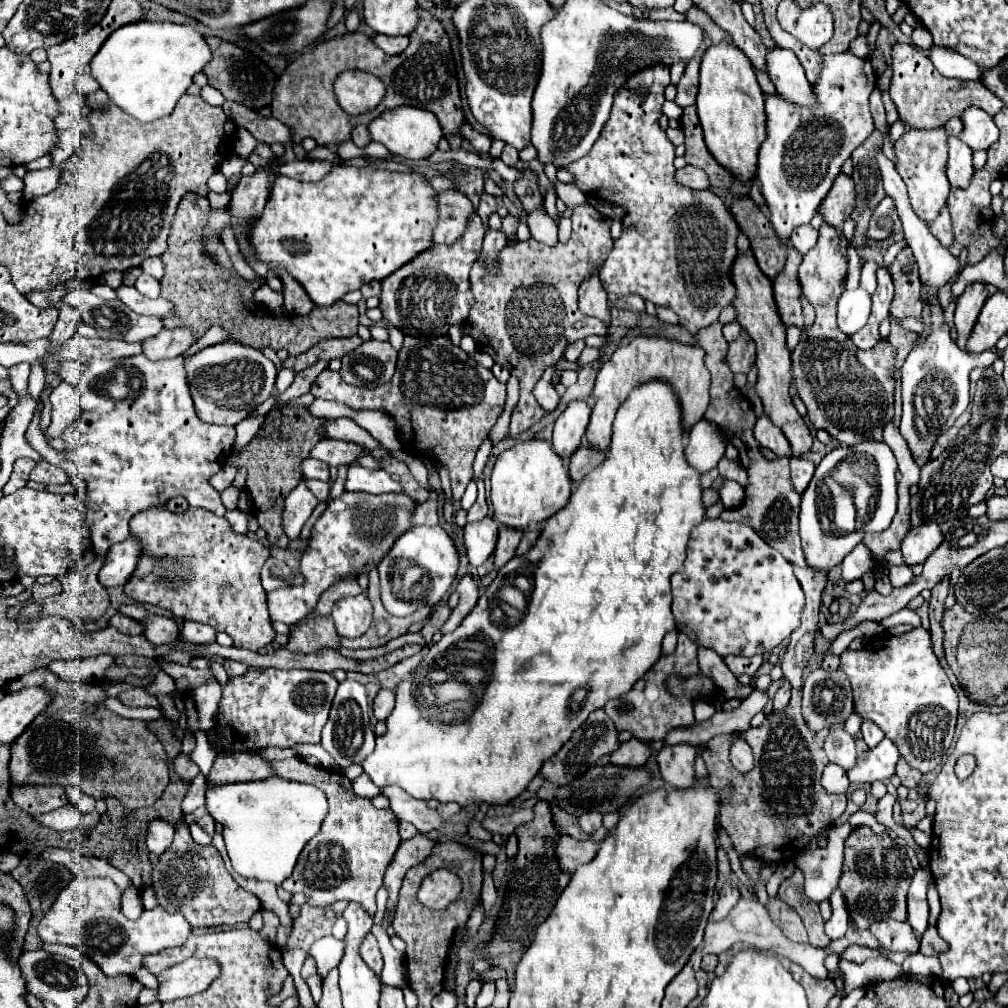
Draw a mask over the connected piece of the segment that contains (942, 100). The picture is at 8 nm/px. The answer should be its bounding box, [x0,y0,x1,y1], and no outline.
[889,45,1003,127]

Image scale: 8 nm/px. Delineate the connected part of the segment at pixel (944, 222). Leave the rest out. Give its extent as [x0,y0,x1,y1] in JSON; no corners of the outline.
[927,207,953,247]

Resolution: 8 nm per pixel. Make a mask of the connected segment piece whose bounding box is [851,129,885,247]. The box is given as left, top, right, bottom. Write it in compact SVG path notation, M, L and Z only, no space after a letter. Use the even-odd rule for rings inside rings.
M875 129L857 151L853 151L851 159L855 163L853 179L857 189L857 207L851 213L851 219L855 219L857 229L853 237L853 245L861 247L865 243L865 227L871 217L871 209L879 205L879 201L885 197L885 191L881 187L881 171L879 163L875 159L875 151L883 147L883 135Z

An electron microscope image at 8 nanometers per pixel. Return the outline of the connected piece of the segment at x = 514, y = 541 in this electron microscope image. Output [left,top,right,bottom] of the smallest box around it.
[493,527,523,571]

